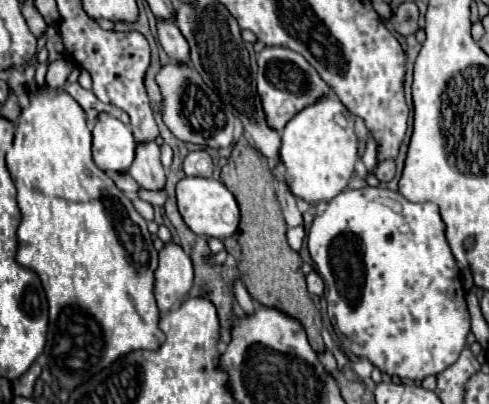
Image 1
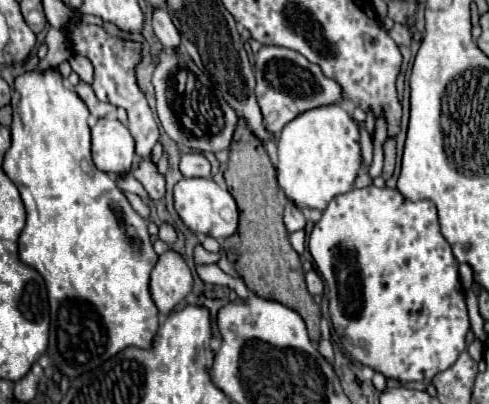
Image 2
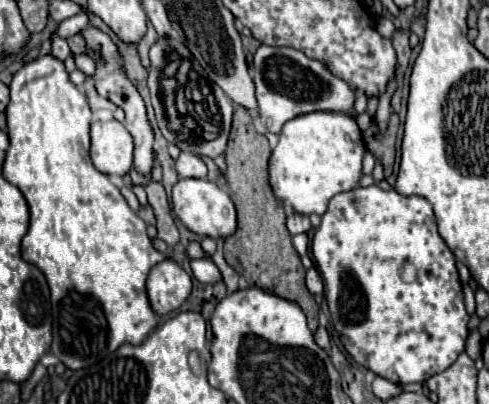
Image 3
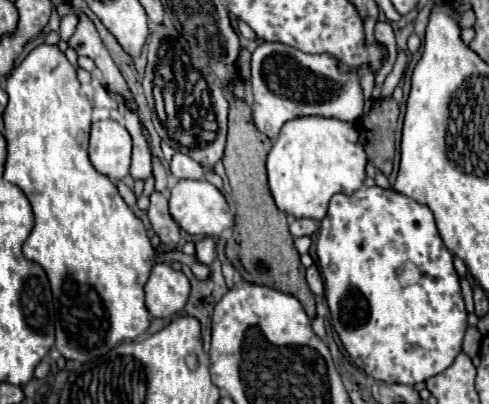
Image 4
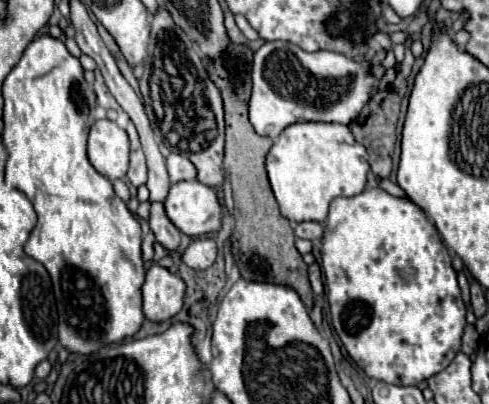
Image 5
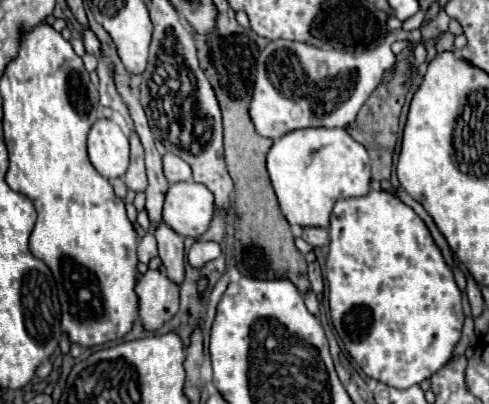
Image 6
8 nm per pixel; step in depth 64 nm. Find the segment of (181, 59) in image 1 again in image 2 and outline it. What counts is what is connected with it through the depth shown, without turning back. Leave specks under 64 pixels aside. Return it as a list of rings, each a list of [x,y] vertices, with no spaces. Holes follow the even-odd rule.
[[[154,10],[152,26],[154,26],[154,34],[158,36],[158,40],[162,42],[164,48],[168,48],[168,50],[180,48],[180,34],[168,16],[168,10]]]

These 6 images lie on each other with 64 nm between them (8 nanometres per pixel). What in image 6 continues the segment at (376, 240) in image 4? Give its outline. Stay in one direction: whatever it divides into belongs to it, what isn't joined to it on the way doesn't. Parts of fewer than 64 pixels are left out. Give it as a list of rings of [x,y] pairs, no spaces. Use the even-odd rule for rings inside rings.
[[[370,190],[366,196],[346,198],[334,204],[326,280],[334,328],[366,376],[394,388],[410,388],[450,362],[464,324],[462,292],[456,286],[452,266],[444,260],[424,220],[394,194]]]

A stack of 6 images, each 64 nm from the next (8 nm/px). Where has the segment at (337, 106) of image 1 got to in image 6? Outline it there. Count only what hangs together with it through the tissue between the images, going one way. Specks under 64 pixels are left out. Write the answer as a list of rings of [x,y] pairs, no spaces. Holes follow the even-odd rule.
[[[302,128],[284,134],[276,140],[268,152],[268,174],[280,202],[282,214],[290,224],[298,226],[322,226],[328,228],[330,212],[336,200],[366,196],[370,190],[370,160],[362,144],[358,144],[346,128]]]

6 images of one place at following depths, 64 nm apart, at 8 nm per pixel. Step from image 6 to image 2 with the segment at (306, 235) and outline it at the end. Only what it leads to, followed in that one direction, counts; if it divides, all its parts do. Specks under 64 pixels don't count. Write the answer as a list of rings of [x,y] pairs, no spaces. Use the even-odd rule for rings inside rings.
[[[286,200],[286,208],[284,208],[284,224],[286,224],[288,232],[300,230],[300,228],[304,228],[304,224],[306,224],[306,218],[304,218],[304,214],[300,212],[300,208],[298,208],[294,202],[290,202],[290,200]]]

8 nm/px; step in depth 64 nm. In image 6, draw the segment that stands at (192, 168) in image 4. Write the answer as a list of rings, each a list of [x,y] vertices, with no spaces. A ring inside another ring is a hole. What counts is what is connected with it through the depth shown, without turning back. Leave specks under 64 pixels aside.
[[[166,154],[166,156],[162,156],[162,164],[164,164],[164,174],[170,184],[182,182],[182,180],[192,180],[192,168],[180,156]]]

